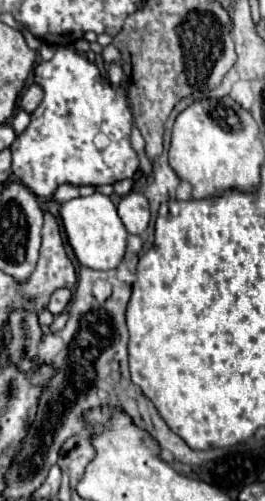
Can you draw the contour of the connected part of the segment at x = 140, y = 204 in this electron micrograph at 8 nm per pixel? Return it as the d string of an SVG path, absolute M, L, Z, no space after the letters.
M129 192L117 204L117 214L129 234L141 234L149 224L149 202L143 194Z

